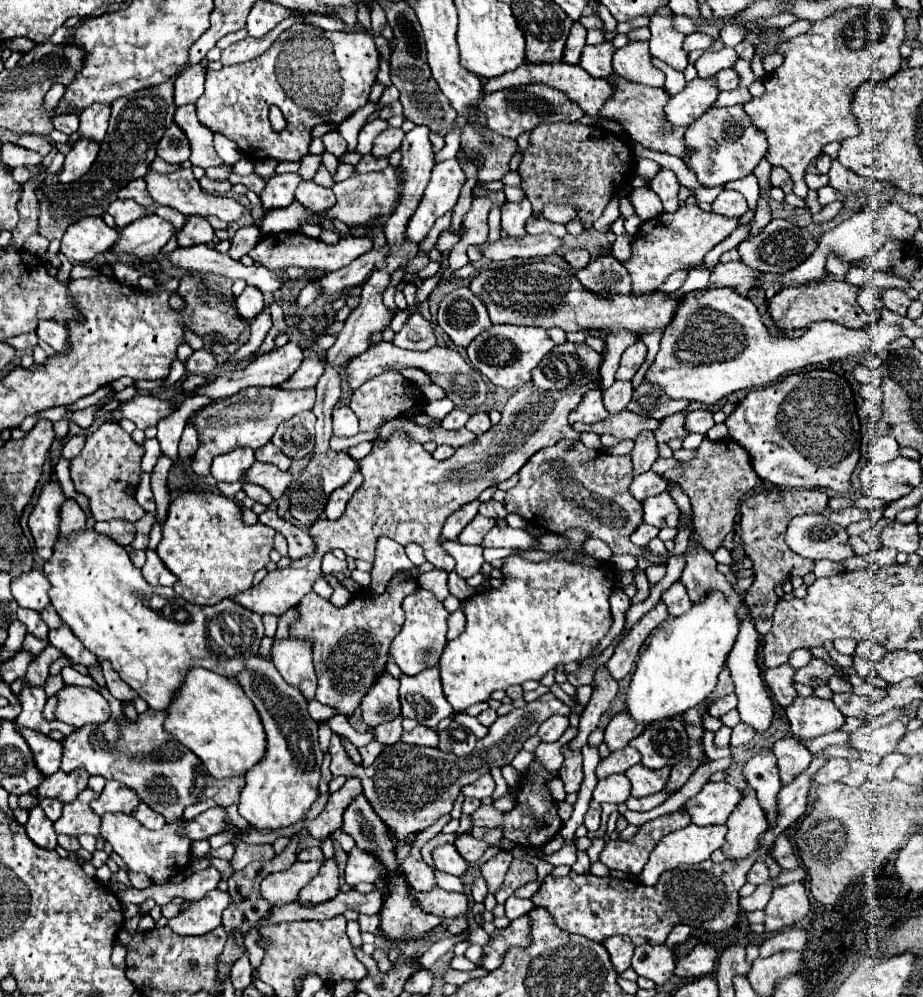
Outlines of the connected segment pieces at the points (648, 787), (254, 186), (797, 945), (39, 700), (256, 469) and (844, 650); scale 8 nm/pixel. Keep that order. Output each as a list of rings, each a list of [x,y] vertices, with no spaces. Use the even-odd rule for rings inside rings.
[[[636,764],[630,770],[626,770],[624,774],[632,782],[632,796],[644,798],[644,796],[652,796],[652,794],[660,792],[666,786],[668,776],[670,776],[670,766],[666,766],[662,770],[650,770],[642,764]]]
[[[234,172],[230,174],[230,182],[232,184],[236,184],[236,182],[240,182],[240,184],[244,184],[248,190],[252,190],[252,192],[256,192],[256,194],[262,194],[262,190],[264,190],[264,180],[258,176],[258,174],[250,174],[250,176],[236,176]]]
[[[786,928],[782,932],[778,932],[776,936],[768,938],[762,946],[760,946],[760,956],[768,958],[770,954],[782,952],[782,950],[798,950],[802,952],[806,944],[806,932],[800,928]]]
[[[24,686],[22,692],[20,692],[20,702],[22,702],[22,712],[18,714],[16,722],[18,726],[26,726],[26,728],[32,728],[32,730],[38,730],[42,734],[48,734],[50,730],[60,730],[64,736],[70,736],[75,728],[64,724],[64,722],[46,722],[42,718],[42,708],[46,704],[46,696],[44,694],[44,688],[42,686]]]
[[[256,462],[246,472],[244,480],[246,482],[252,482],[252,484],[264,486],[274,496],[274,500],[278,500],[278,498],[282,498],[282,494],[290,486],[292,474],[290,472],[284,472],[284,470],[278,470],[278,466],[270,466],[266,462]]]
[[[841,638],[834,641],[834,648],[841,654],[852,656],[855,648],[857,646],[857,642],[852,640],[851,638]]]

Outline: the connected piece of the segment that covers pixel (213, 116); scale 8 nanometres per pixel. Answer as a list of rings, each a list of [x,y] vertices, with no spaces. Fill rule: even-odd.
[[[300,24],[300,26],[292,26],[288,28],[286,32],[280,34],[280,38],[270,46],[270,50],[266,50],[262,56],[250,60],[250,62],[242,62],[242,64],[234,64],[234,66],[224,66],[222,70],[218,72],[212,72],[208,70],[206,72],[206,90],[204,94],[200,96],[200,100],[196,102],[196,110],[198,110],[198,120],[208,126],[210,130],[214,132],[222,132],[226,138],[234,140],[238,144],[238,148],[242,150],[242,154],[250,160],[264,160],[264,158],[274,158],[278,162],[292,162],[292,160],[300,160],[304,154],[308,154],[308,144],[310,144],[310,130],[312,126],[316,124],[324,124],[324,122],[332,122],[332,124],[340,124],[342,120],[346,120],[352,112],[356,112],[358,108],[362,108],[366,102],[368,102],[368,96],[370,96],[370,88],[372,84],[376,82],[376,74],[380,70],[380,52],[374,44],[374,38],[368,34],[368,32],[328,32],[328,30],[322,30],[322,28],[314,28],[310,24]],[[276,104],[284,118],[288,120],[290,128],[286,128],[284,132],[274,132],[272,128],[268,128],[268,108]]]

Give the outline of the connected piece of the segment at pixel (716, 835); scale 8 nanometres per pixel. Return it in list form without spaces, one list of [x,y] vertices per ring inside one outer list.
[[[690,824],[682,830],[676,830],[668,836],[664,836],[658,842],[658,846],[652,850],[648,864],[644,866],[644,870],[640,874],[640,882],[646,884],[646,886],[654,886],[654,882],[658,882],[658,878],[666,870],[674,870],[680,864],[698,864],[702,860],[708,860],[714,850],[724,846],[724,842],[726,842],[726,826],[718,826],[718,824],[714,824],[714,826],[694,826],[694,824]]]

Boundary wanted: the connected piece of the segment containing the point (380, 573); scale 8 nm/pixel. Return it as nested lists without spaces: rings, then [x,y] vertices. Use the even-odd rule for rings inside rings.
[[[382,536],[376,542],[376,560],[370,570],[372,582],[370,582],[368,590],[376,596],[382,594],[396,570],[412,570],[420,574],[419,568],[408,560],[404,546],[398,546],[398,542]]]

